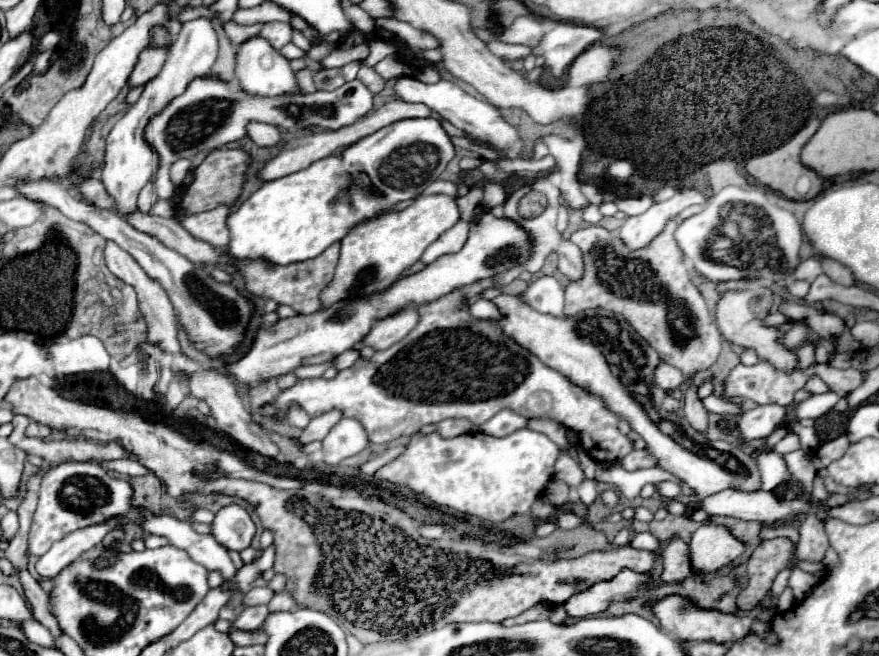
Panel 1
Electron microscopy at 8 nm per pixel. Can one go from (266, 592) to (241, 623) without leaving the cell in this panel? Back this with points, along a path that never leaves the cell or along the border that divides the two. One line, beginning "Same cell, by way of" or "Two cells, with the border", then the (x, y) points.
Two cells, with the border (240, 609), (255, 607), (258, 605), (267, 606)

